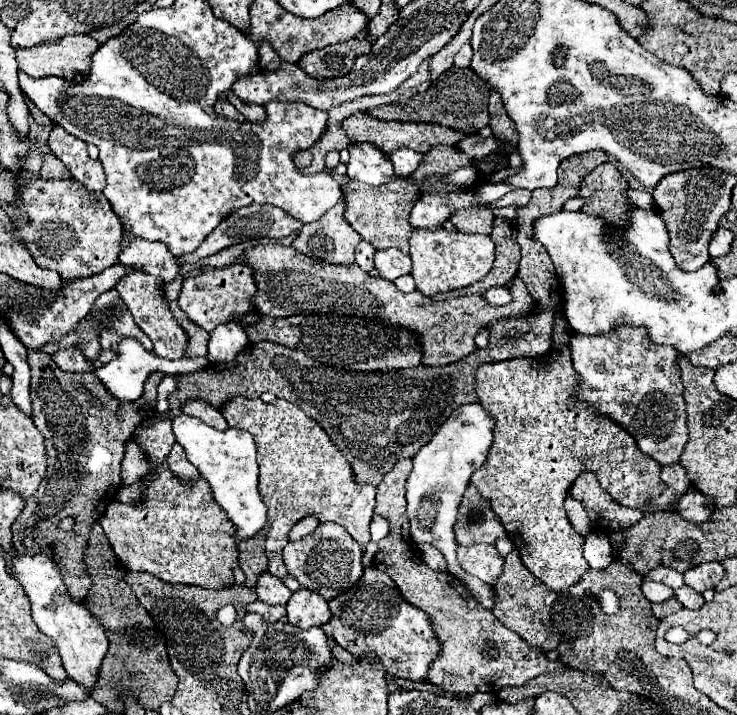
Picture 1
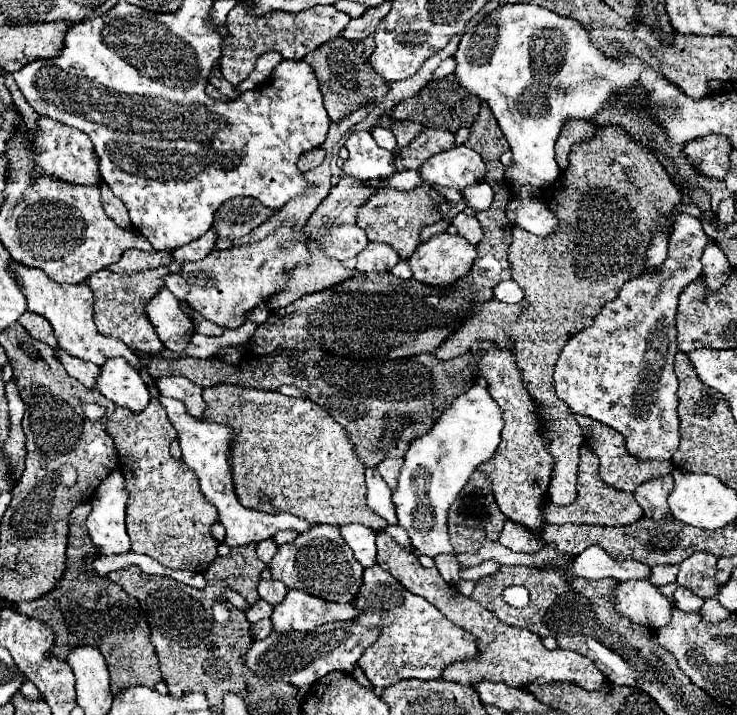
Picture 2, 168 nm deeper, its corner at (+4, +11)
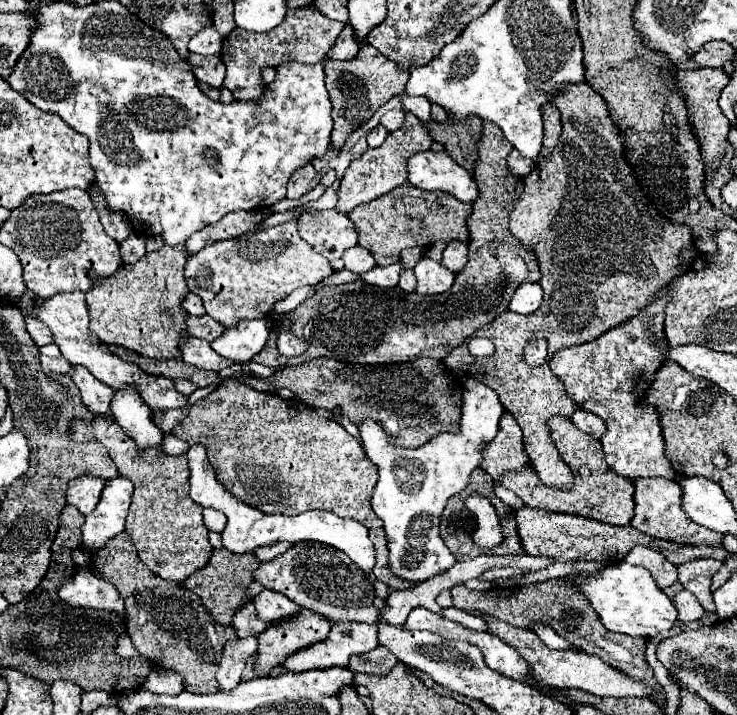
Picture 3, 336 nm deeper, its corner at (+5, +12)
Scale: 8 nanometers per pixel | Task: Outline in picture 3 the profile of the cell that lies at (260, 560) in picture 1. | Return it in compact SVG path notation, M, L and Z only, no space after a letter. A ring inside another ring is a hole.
M226 548L220 550L212 550L212 556L208 560L208 564L200 570L196 570L192 576L188 576L182 586L192 590L194 594L198 594L206 606L206 610L212 614L212 618L222 624L228 626L230 620L234 618L234 612L242 606L252 602L252 598L248 598L248 586L254 582L254 570L260 566L258 558L252 552L246 554L234 554Z

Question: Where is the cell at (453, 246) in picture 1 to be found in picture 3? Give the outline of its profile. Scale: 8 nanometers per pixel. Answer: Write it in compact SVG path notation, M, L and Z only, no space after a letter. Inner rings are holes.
M422 256L414 266L414 274L418 278L418 294L440 294L446 292L454 284L454 272L450 272L442 262L430 260Z

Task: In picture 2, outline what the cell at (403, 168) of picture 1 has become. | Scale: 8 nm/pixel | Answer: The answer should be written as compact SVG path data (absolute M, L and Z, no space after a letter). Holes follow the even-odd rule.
M373 127L371 129L371 135L373 135L373 139L375 139L375 143L381 147L381 149L387 149L387 151L391 151L391 153L397 153L397 145L395 145L395 137L393 137L393 133L389 131L389 129L385 129L385 127Z

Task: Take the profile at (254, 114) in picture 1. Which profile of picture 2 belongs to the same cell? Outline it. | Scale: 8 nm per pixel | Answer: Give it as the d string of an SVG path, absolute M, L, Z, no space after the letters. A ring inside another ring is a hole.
M211 71L211 75L209 75L209 83L211 85L215 85L223 95L227 95L229 99L235 99L235 97L239 97L239 93L235 93L235 87L219 73L219 71Z

